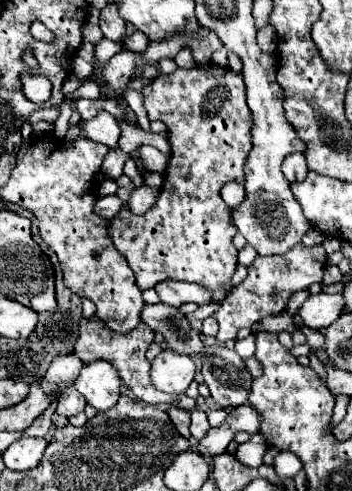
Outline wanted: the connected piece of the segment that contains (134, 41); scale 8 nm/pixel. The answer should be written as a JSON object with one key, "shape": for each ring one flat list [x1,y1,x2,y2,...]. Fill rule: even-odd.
{"shape":[[134,32,132,36,128,36,128,38,124,38,124,48,128,48,128,50,134,50,134,52,144,52,146,50,146,46,148,46,148,38,142,34,142,32]]}

